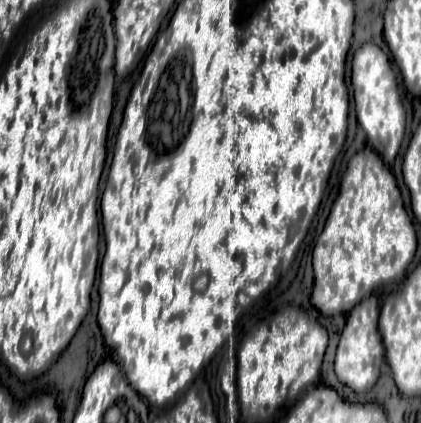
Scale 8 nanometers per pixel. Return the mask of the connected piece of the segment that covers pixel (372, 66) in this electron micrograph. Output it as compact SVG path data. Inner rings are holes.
M365 43L355 51L353 57L353 97L357 123L367 135L367 147L381 155L381 159L391 165L401 149L405 135L405 109L397 91L397 79L391 69L389 57L375 43Z

